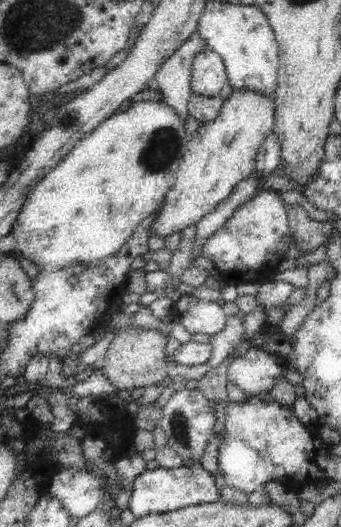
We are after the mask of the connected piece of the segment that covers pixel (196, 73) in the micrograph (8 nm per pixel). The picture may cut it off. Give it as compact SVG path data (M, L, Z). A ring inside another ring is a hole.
M209 47L201 51L193 61L191 71L192 94L217 97L227 83L223 58Z

